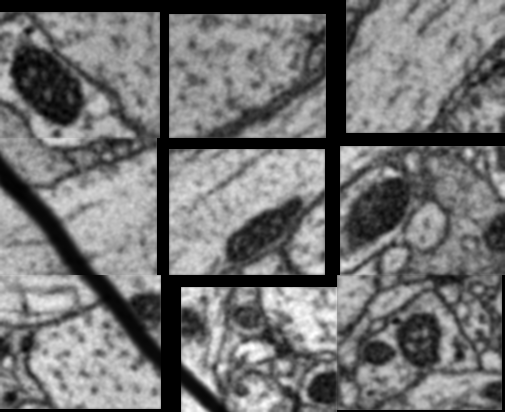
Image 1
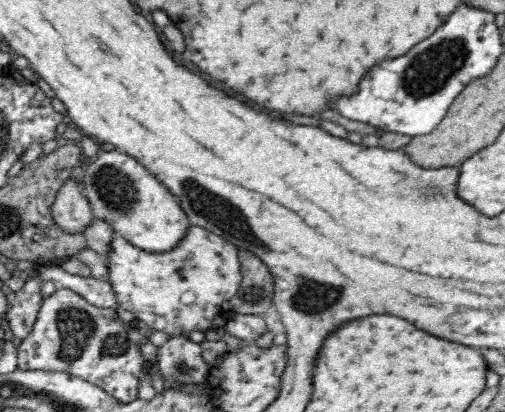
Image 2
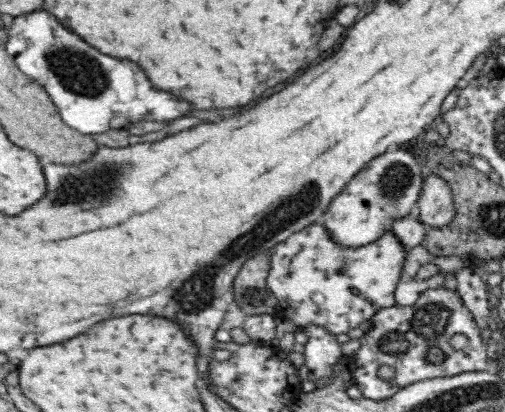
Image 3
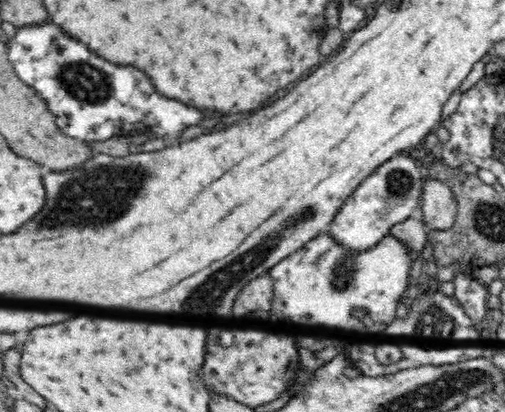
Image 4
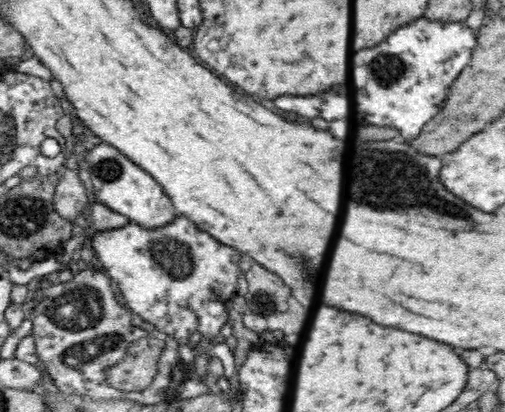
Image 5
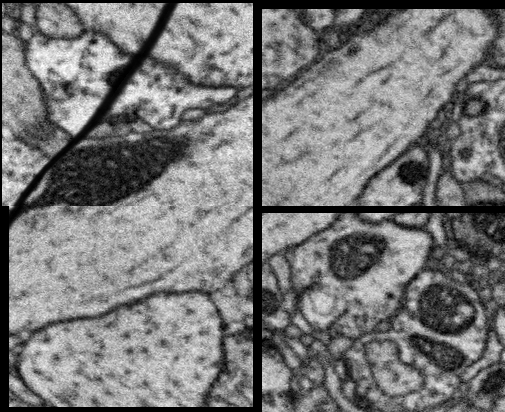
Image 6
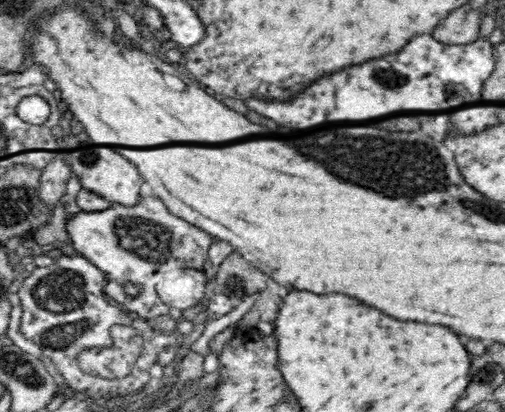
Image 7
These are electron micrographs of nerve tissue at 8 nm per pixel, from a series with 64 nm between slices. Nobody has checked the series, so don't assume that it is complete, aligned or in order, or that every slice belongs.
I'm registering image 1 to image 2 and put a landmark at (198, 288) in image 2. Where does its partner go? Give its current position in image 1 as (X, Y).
(306, 311)

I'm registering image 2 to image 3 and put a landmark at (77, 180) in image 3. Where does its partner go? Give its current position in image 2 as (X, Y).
(427, 180)

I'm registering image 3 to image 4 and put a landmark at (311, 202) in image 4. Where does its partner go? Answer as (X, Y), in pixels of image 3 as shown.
(312, 190)

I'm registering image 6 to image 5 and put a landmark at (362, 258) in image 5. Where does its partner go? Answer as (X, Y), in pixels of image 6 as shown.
(119, 248)

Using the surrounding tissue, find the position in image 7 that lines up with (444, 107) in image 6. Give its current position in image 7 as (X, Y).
(64, 111)

